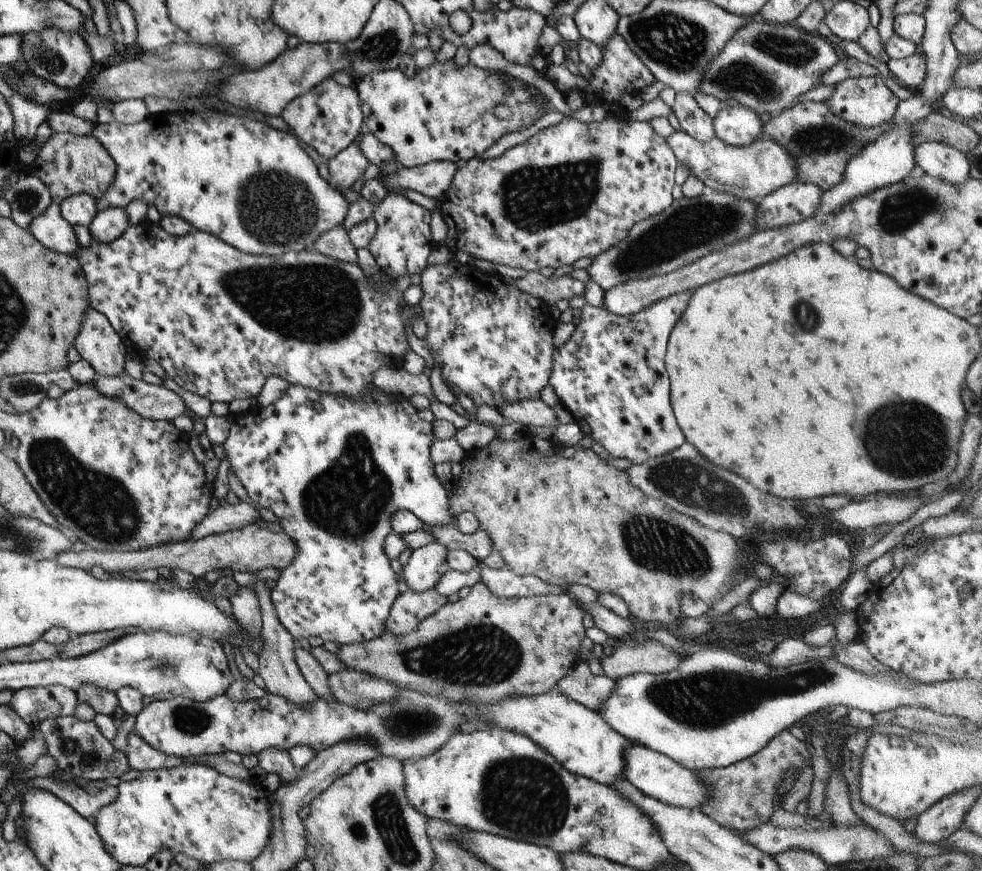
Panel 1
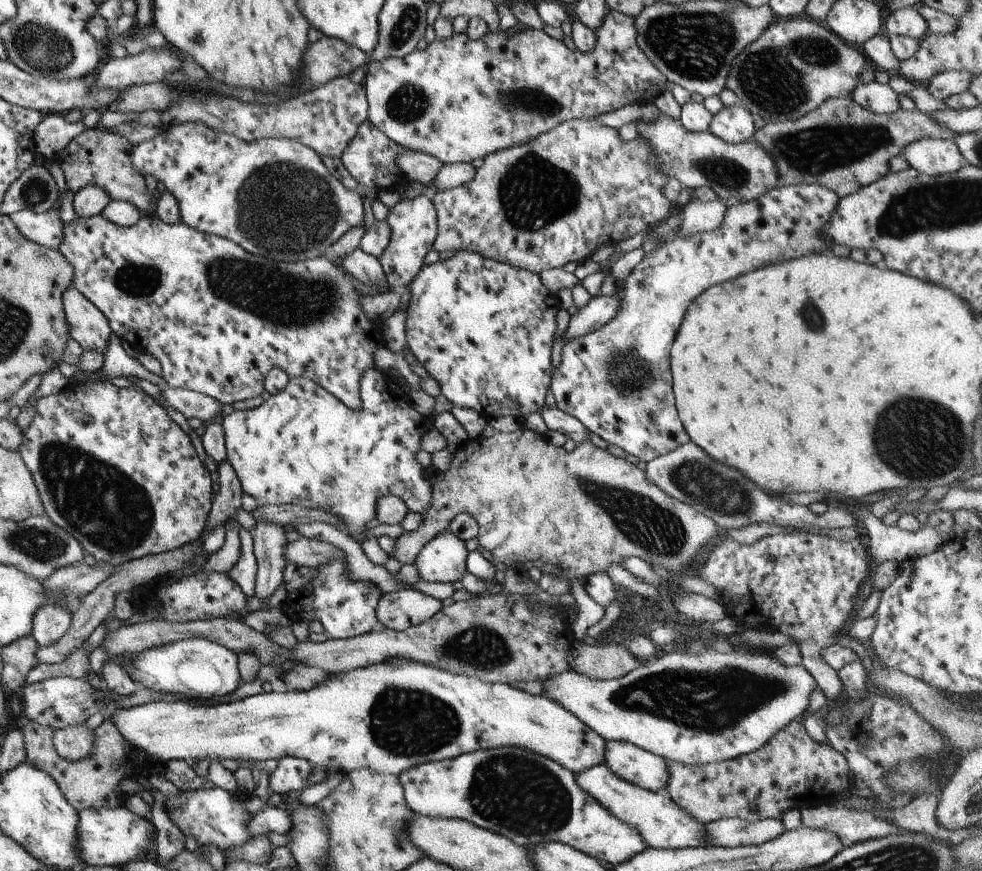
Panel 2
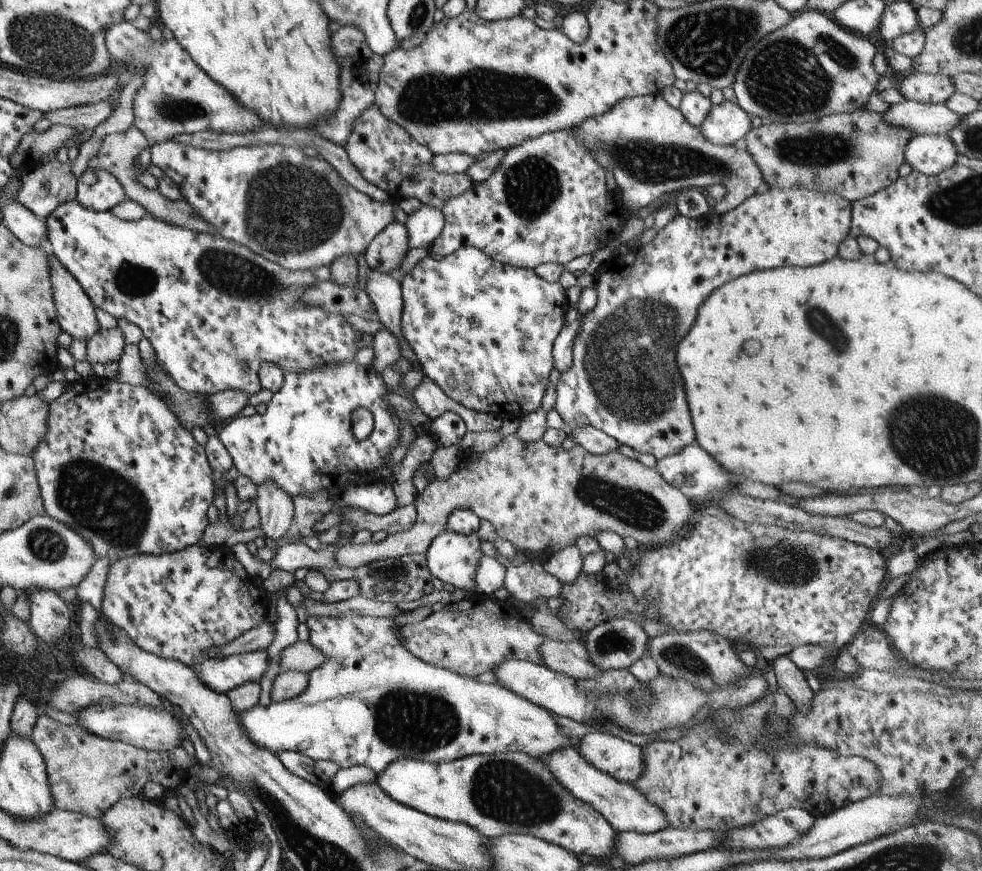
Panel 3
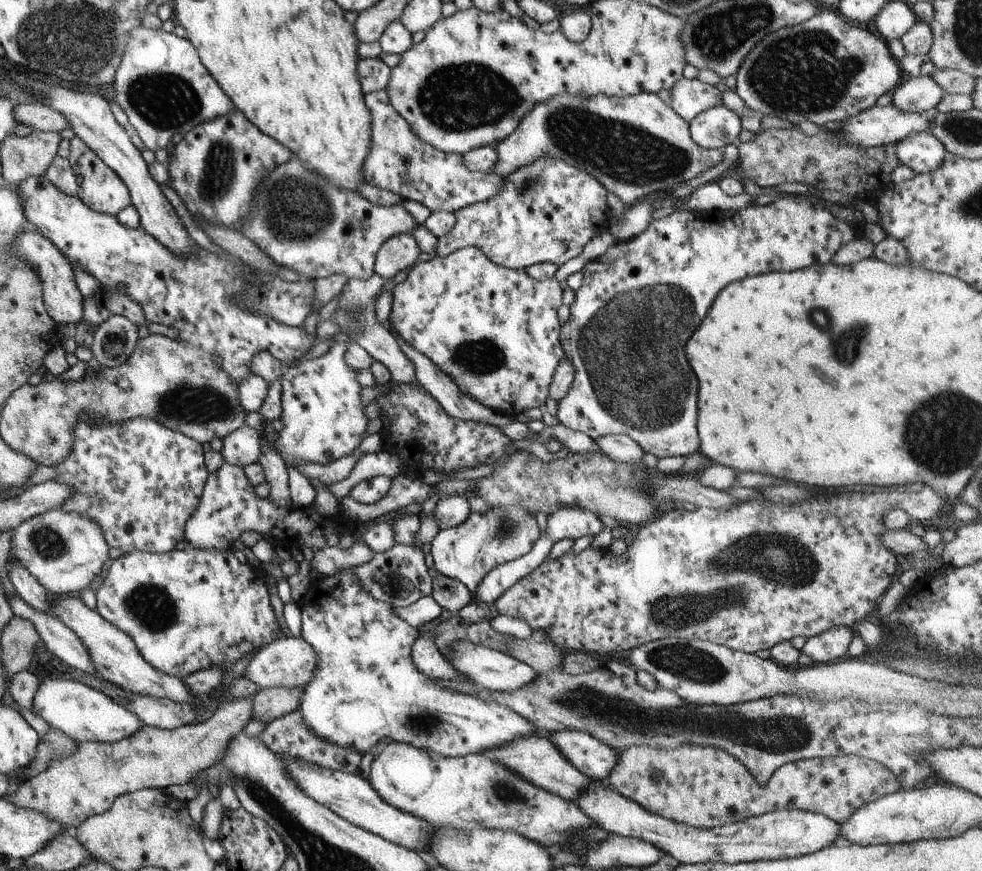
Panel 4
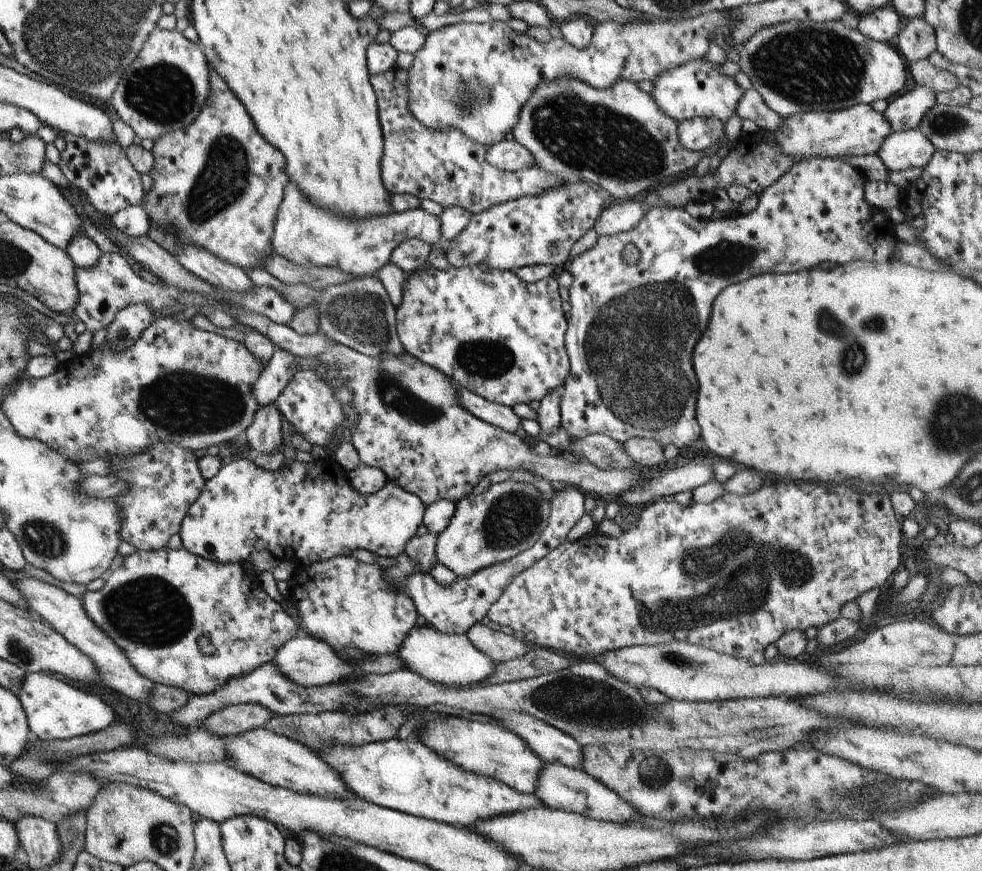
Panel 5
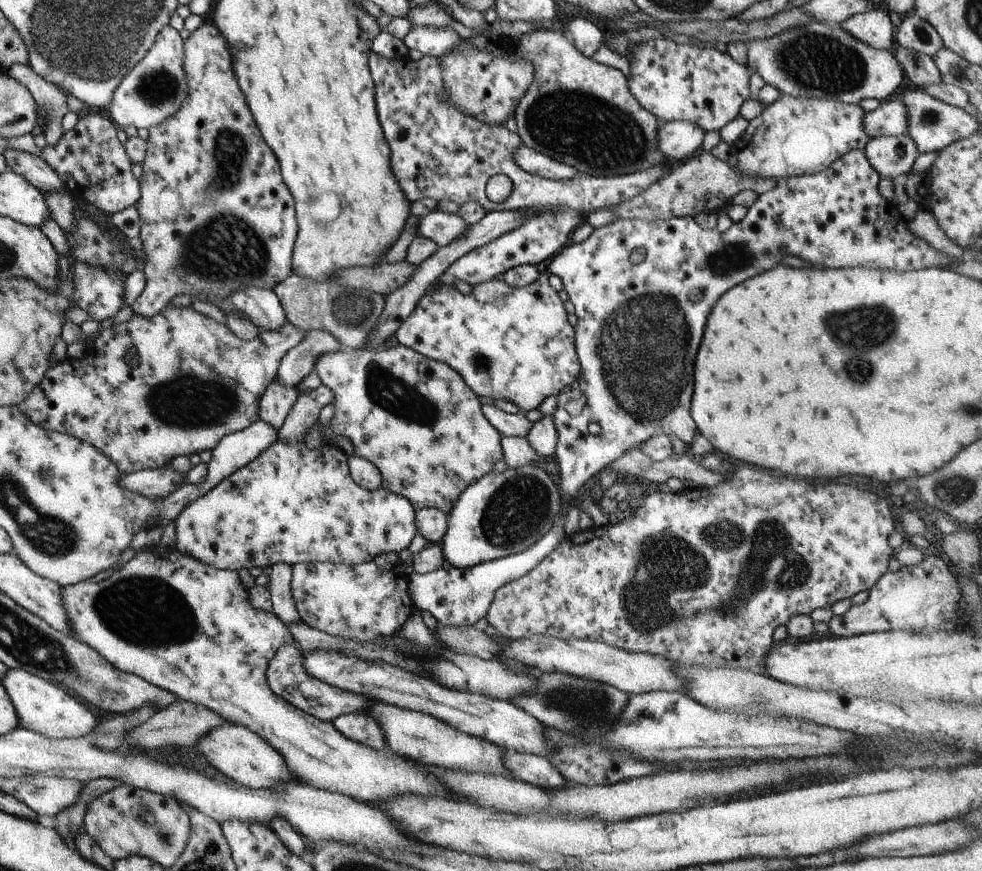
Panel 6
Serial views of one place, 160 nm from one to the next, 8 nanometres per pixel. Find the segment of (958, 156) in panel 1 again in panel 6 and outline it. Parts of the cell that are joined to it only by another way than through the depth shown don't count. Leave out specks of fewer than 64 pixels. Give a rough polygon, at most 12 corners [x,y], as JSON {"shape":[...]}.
{"shape":[[905,135],[873,137],[863,154],[880,177],[906,174],[916,148]]}

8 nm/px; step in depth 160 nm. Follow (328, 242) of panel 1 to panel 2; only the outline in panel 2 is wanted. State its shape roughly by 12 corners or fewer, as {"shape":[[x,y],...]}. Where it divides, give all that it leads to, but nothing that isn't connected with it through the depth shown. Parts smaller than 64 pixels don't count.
{"shape":[[353,249],[339,261],[353,281],[379,286],[388,284],[378,258]]}

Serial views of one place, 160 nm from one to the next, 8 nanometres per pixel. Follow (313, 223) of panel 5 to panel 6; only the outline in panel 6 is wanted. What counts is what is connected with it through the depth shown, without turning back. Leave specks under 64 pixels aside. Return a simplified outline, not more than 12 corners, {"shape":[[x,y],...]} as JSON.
{"shape":[[435,210],[418,218],[416,235],[444,247],[470,226],[457,213]]}

